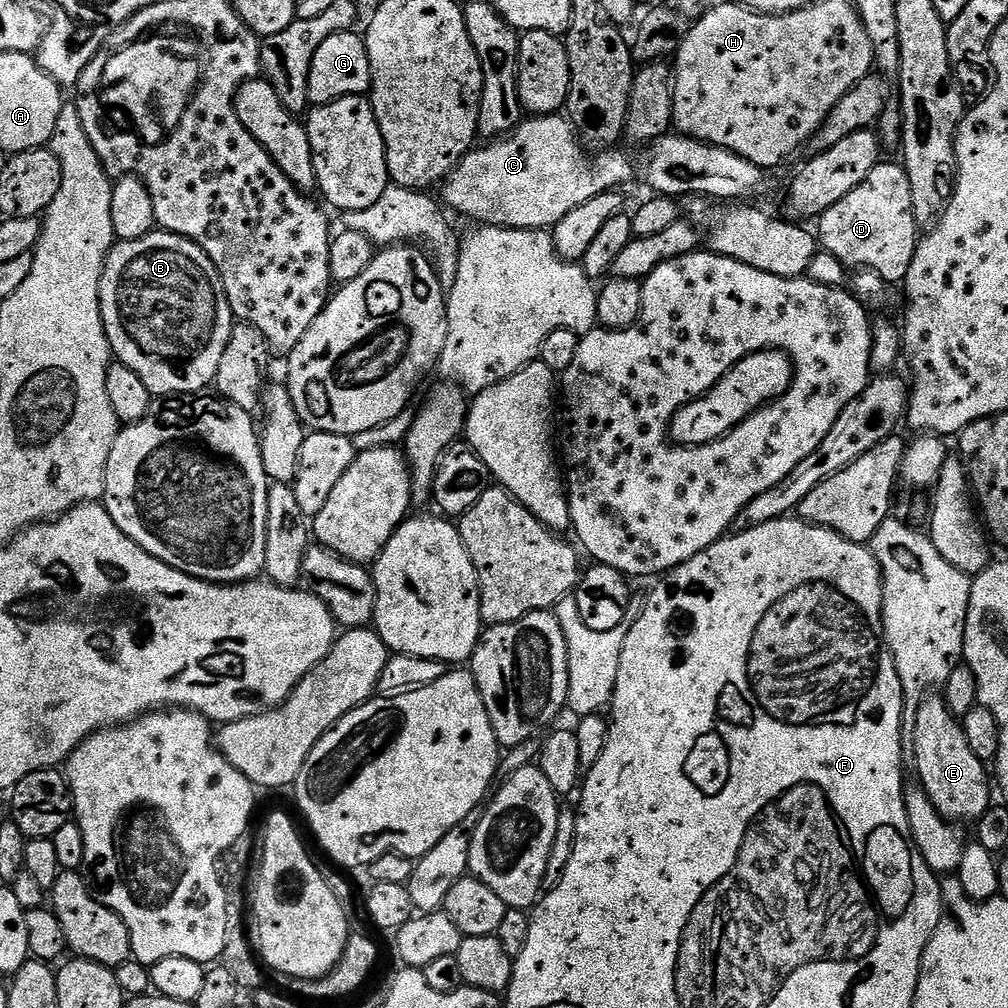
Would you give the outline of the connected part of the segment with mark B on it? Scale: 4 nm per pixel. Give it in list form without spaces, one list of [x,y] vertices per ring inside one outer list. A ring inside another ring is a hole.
[[[154,230],[146,238],[134,238],[133,240],[121,240],[113,243],[108,252],[108,257],[104,260],[104,273],[100,279],[100,313],[102,314],[104,329],[108,335],[108,346],[112,350],[113,357],[119,363],[130,366],[130,370],[134,370],[134,374],[138,374],[138,378],[142,378],[142,382],[146,382],[146,390],[150,390],[153,397],[156,398],[203,393],[207,389],[204,387],[207,384],[209,387],[216,379],[218,362],[222,362],[222,354],[226,354],[226,346],[230,342],[234,323],[230,302],[226,298],[214,262],[210,262],[208,255],[193,240],[187,240],[185,236],[175,236],[174,233],[163,230]]]

